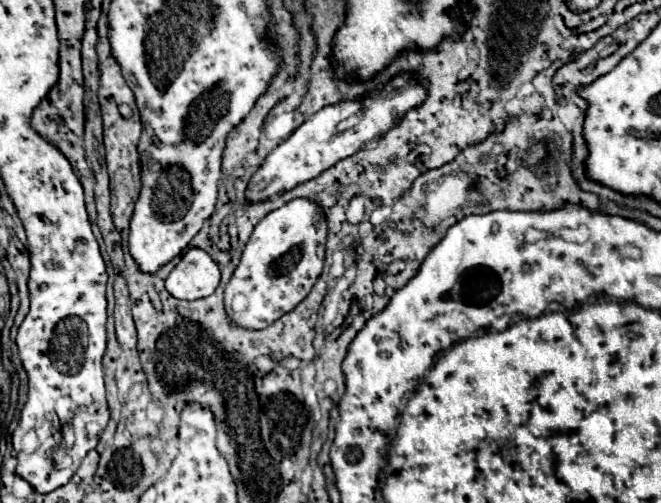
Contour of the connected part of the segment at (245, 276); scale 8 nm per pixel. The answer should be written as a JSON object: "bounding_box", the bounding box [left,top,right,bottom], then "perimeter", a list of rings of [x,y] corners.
{"bounding_box":[224,198,326,330],"perimeter":[[[294,198],[266,214],[256,224],[240,264],[224,290],[224,304],[232,322],[250,330],[260,330],[296,308],[322,274],[326,234],[326,214],[322,206],[310,198]]]}

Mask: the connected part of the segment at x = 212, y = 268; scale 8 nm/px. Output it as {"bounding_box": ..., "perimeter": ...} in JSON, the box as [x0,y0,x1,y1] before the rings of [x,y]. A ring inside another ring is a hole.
{"bounding_box":[166,248,220,300],"perimeter":[[[190,248],[166,278],[166,290],[178,300],[210,296],[220,284],[220,270],[208,252]]]}

